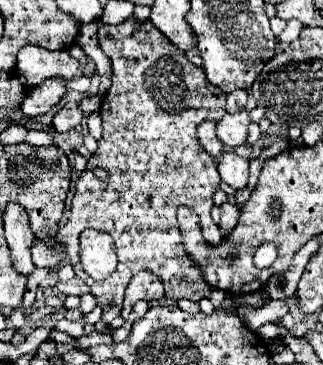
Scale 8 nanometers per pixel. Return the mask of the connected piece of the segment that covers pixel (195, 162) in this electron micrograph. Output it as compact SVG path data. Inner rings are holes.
M131 16L117 26L103 26L99 30L99 46L111 58L113 84L101 104L103 138L99 140L99 150L89 158L89 166L109 170L111 182L101 188L95 174L84 171L71 202L69 220L55 238L67 246L75 274L95 294L97 304L103 308L103 322L111 322L121 314L123 292L139 270L157 274L165 286L165 296L171 300L189 298L199 302L209 296L209 284L181 246L175 210L181 204L193 208L199 214L205 240L211 244L221 242L223 232L211 220L211 196L219 188L221 178L215 160L197 142L195 130L205 120L221 120L225 116L225 92L215 88L205 78L203 68L193 66L183 56L183 50L175 48L151 20L139 26L135 16ZM85 228L103 230L115 240L119 264L105 282L91 280L77 260L77 236Z

